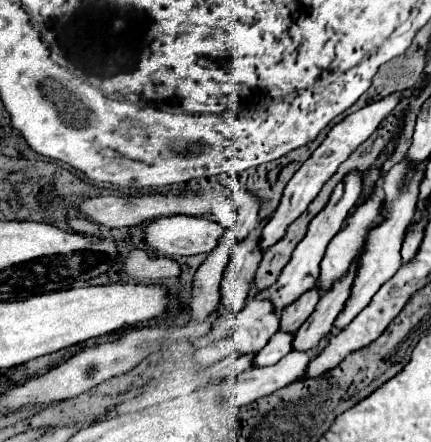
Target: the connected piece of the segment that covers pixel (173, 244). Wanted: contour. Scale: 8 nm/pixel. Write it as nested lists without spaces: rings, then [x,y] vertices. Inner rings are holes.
[[[174,215],[160,217],[146,227],[146,243],[160,255],[198,255],[210,253],[226,229],[204,217]]]

